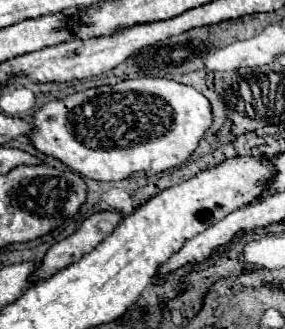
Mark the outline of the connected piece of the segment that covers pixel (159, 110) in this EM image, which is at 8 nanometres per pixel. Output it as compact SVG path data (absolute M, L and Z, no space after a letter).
M142 77L48 101L34 113L34 131L28 137L40 153L60 159L82 177L96 181L122 181L132 175L156 175L182 165L198 149L198 141L210 129L212 119L210 101L196 89L170 79Z

